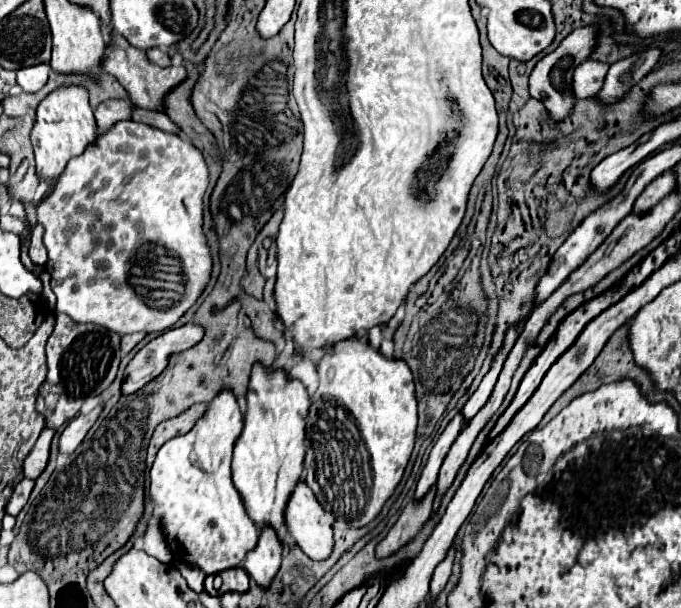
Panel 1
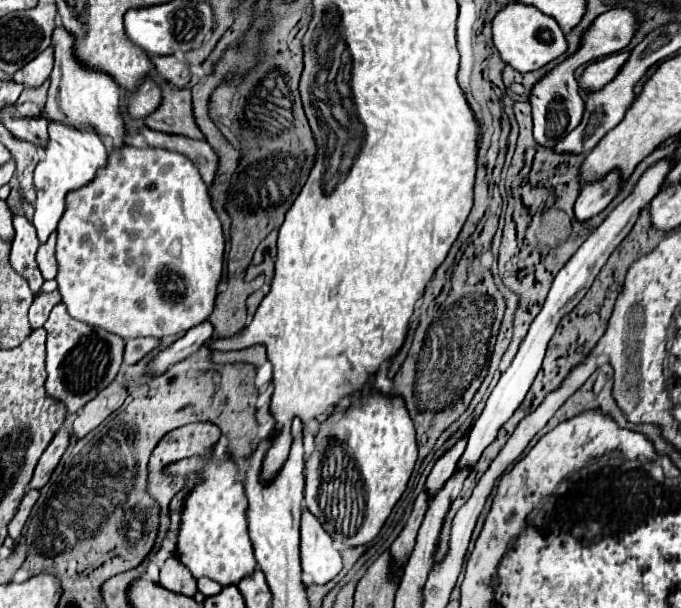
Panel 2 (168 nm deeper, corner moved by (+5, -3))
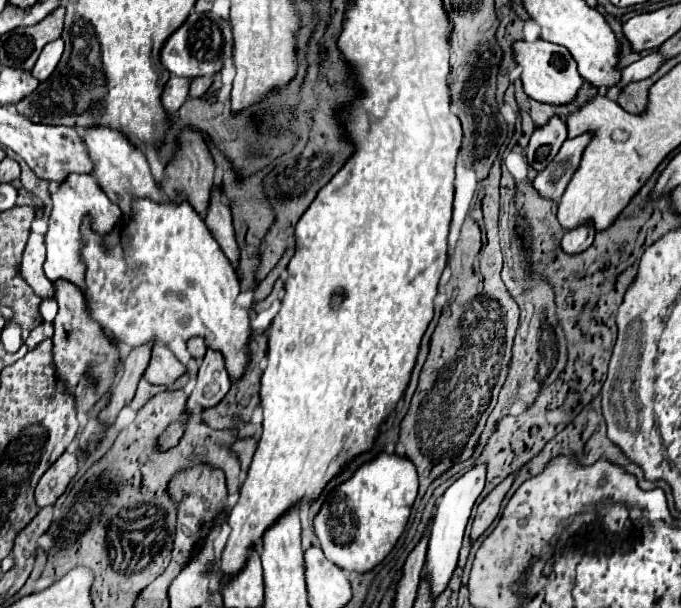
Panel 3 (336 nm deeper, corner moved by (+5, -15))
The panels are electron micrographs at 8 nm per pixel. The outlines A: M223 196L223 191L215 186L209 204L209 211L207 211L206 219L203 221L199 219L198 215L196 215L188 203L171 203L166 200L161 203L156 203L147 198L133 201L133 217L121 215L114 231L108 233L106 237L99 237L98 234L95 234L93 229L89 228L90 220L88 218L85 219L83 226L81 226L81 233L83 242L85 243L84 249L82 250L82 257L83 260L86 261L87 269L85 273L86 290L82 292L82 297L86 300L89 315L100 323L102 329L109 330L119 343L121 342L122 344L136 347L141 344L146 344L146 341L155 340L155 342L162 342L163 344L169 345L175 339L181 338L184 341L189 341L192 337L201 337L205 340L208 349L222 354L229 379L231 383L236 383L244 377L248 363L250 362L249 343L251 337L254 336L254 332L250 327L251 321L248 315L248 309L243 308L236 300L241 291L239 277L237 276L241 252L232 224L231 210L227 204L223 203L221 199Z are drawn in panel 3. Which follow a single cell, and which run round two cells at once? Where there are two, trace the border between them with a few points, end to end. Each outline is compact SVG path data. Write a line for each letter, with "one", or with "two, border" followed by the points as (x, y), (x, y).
A: two, border (203, 220), (209, 234), (236, 271)

